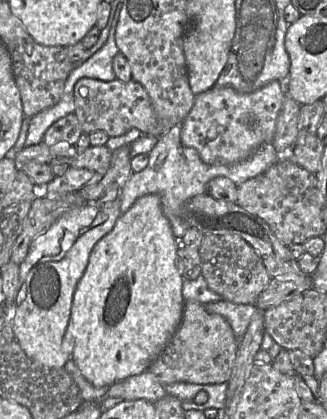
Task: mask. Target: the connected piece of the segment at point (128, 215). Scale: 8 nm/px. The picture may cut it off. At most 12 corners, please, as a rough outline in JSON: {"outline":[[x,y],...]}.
{"outline":[[148,194],[93,247],[63,349],[94,387],[180,326],[179,242]]}

